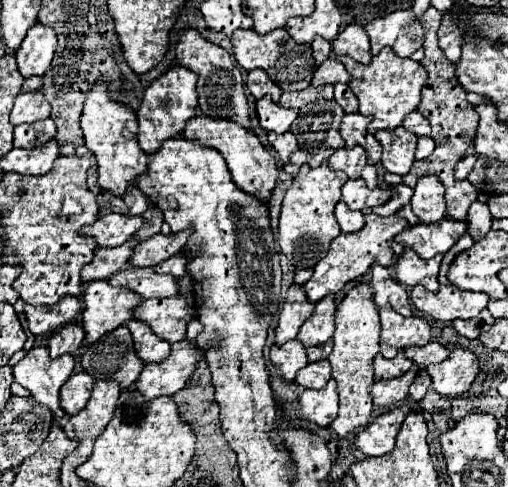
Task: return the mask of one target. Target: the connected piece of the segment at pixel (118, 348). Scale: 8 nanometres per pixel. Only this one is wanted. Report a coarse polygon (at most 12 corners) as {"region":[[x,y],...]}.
{"region":[[126,326],[84,346],[94,380],[130,388],[144,368]]}

